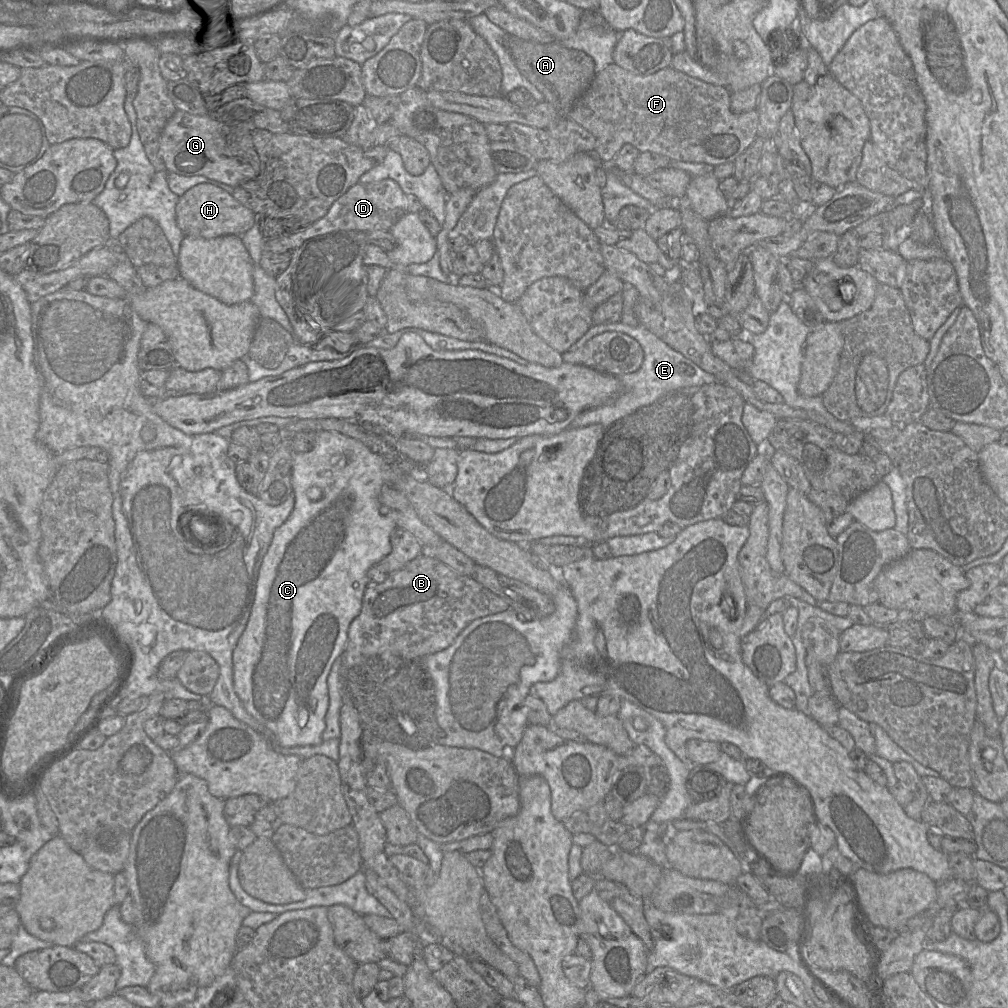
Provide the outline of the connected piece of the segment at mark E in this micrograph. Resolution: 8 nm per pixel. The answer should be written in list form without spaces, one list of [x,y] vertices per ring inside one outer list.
[[[622,322],[599,325],[593,324],[569,350],[573,351],[581,348],[588,340],[598,334],[613,331],[625,333],[634,338],[641,345],[644,352],[643,363],[637,371],[618,377],[622,386],[622,391],[614,400],[603,406],[581,412],[570,423],[569,428],[582,428],[592,424],[600,424],[603,427],[608,428],[620,419],[632,414],[641,407],[650,405],[670,392],[680,390],[693,393],[701,386],[717,381],[713,374],[703,370],[641,324],[635,327],[626,325]]]

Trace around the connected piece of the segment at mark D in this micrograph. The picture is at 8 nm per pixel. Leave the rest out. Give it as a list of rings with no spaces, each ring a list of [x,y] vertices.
[[[384,179],[368,184],[357,183],[333,202],[327,214],[322,219],[311,223],[311,226],[307,231],[300,234],[291,234],[285,238],[263,240],[262,253],[263,251],[281,251],[287,253],[306,245],[310,241],[322,235],[332,232],[370,232],[374,230],[389,231],[392,226],[406,213],[409,213],[407,211],[407,195],[394,180]]]

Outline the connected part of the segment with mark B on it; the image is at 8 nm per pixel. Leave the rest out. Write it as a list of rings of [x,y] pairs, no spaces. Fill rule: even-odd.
[[[423,553],[380,583],[367,585],[359,615],[350,623],[343,651],[346,671],[378,654],[424,658],[449,647],[472,621],[509,609],[501,597],[471,576],[461,575],[430,553]]]

